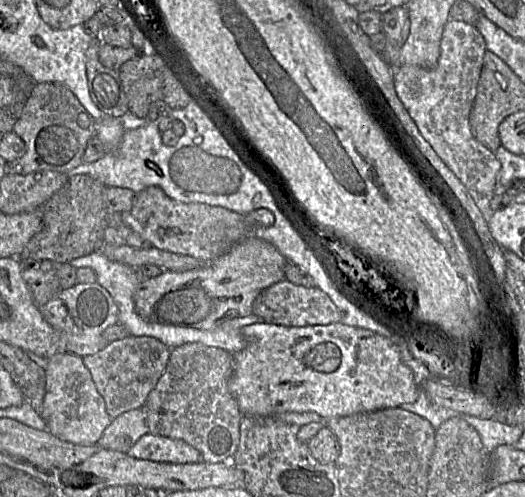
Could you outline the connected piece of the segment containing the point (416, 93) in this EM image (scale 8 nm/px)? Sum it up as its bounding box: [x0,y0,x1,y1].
[394,19,501,195]

